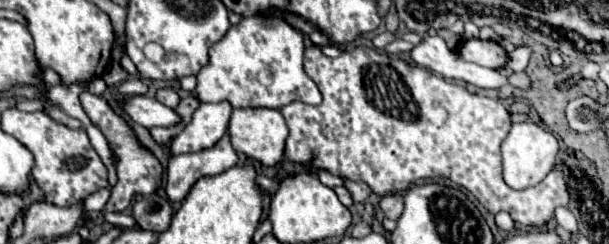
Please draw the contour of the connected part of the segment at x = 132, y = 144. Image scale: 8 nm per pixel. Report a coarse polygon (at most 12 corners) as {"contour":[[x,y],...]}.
{"contour":[[80,94],[116,158],[106,210],[154,194],[164,168],[102,96]]}

